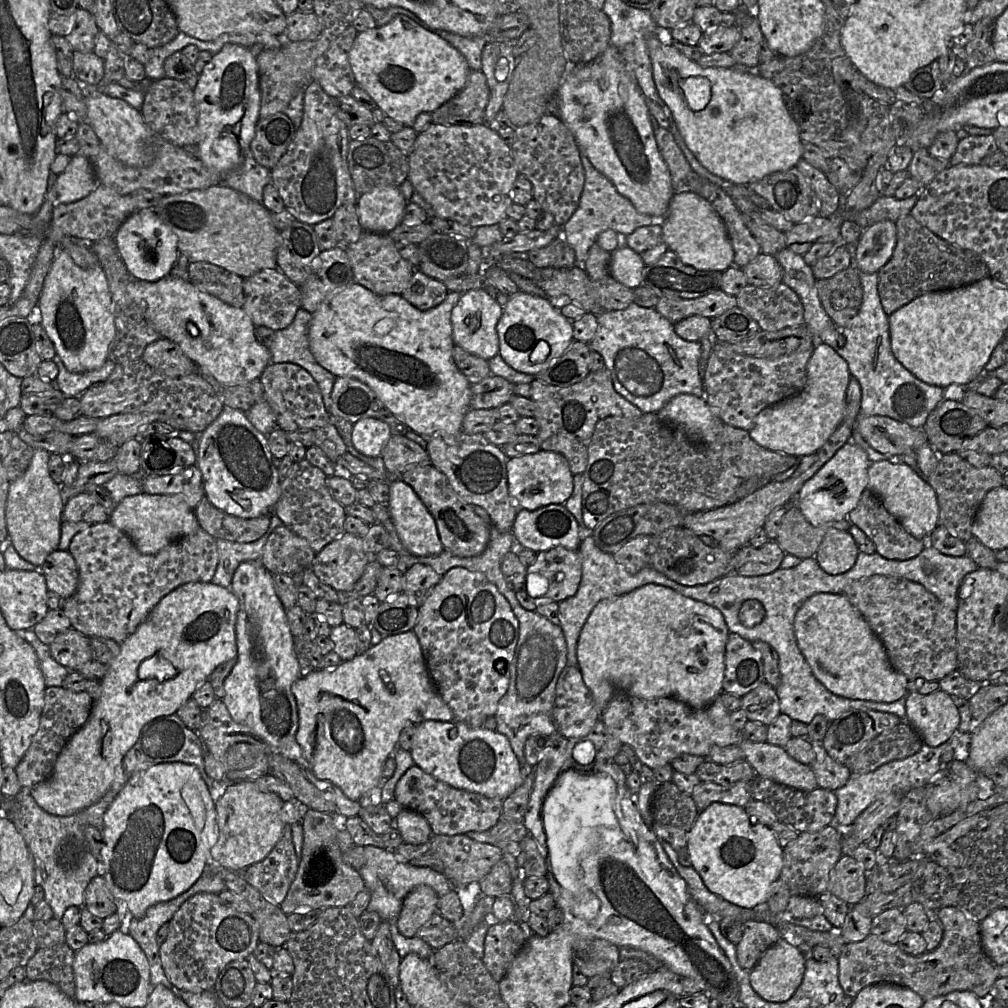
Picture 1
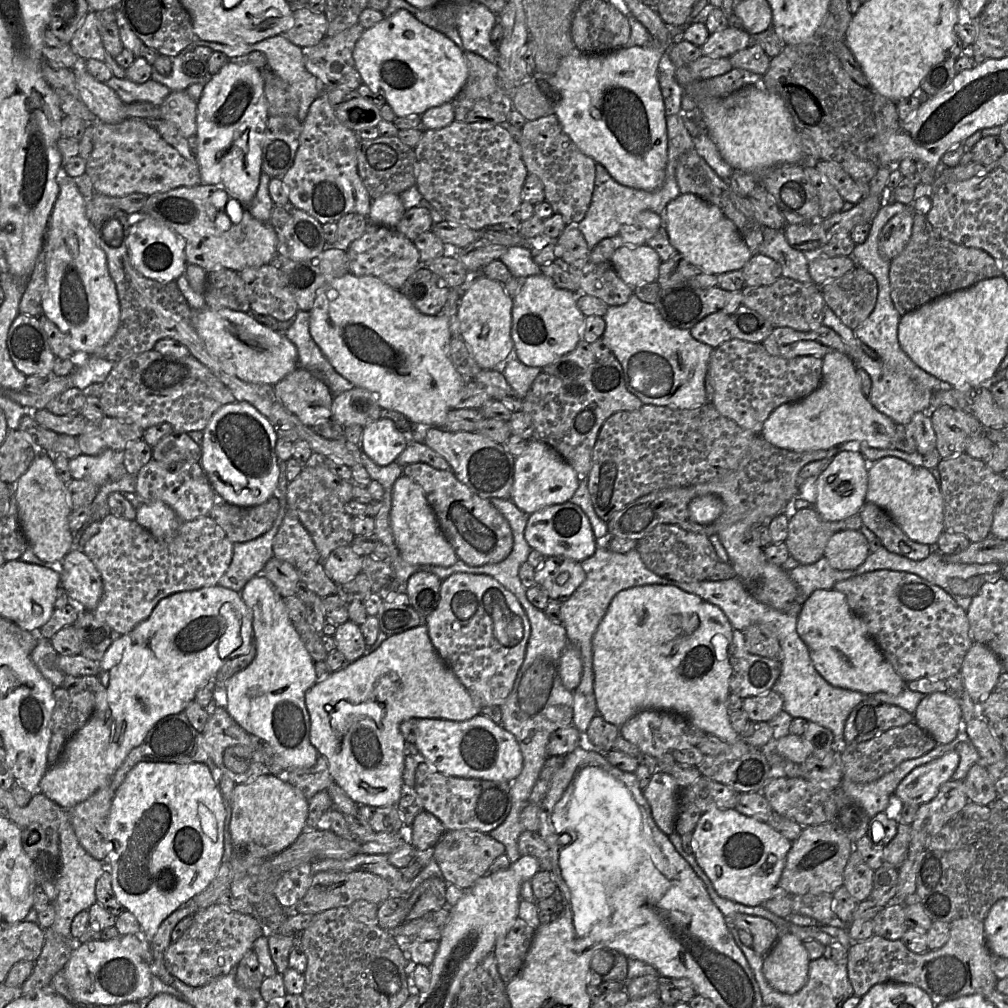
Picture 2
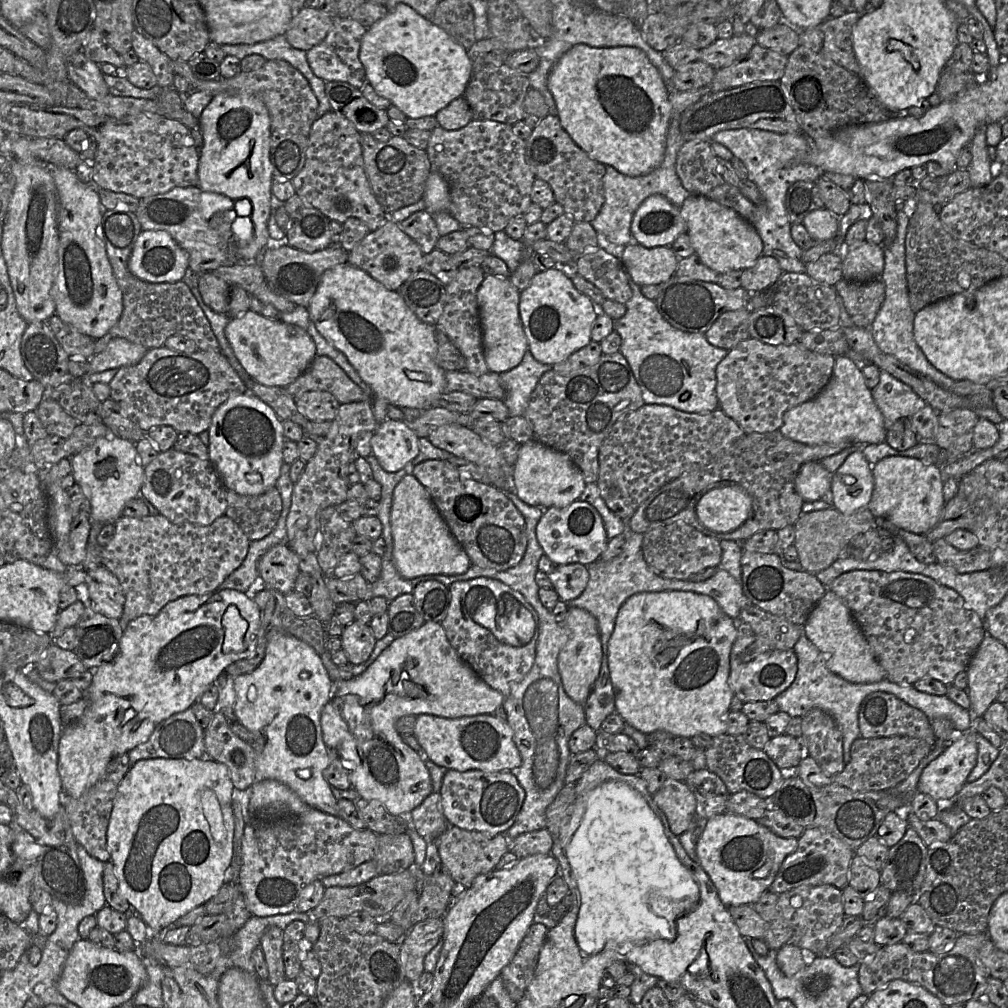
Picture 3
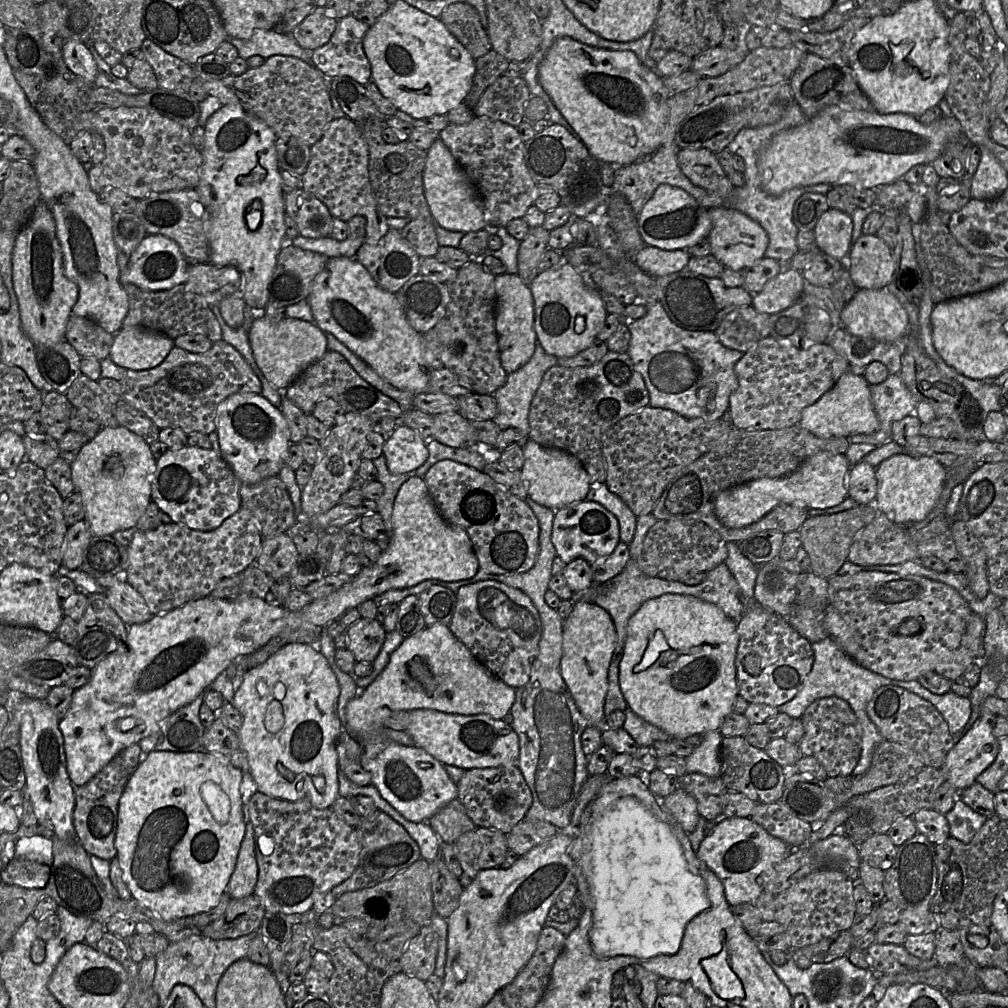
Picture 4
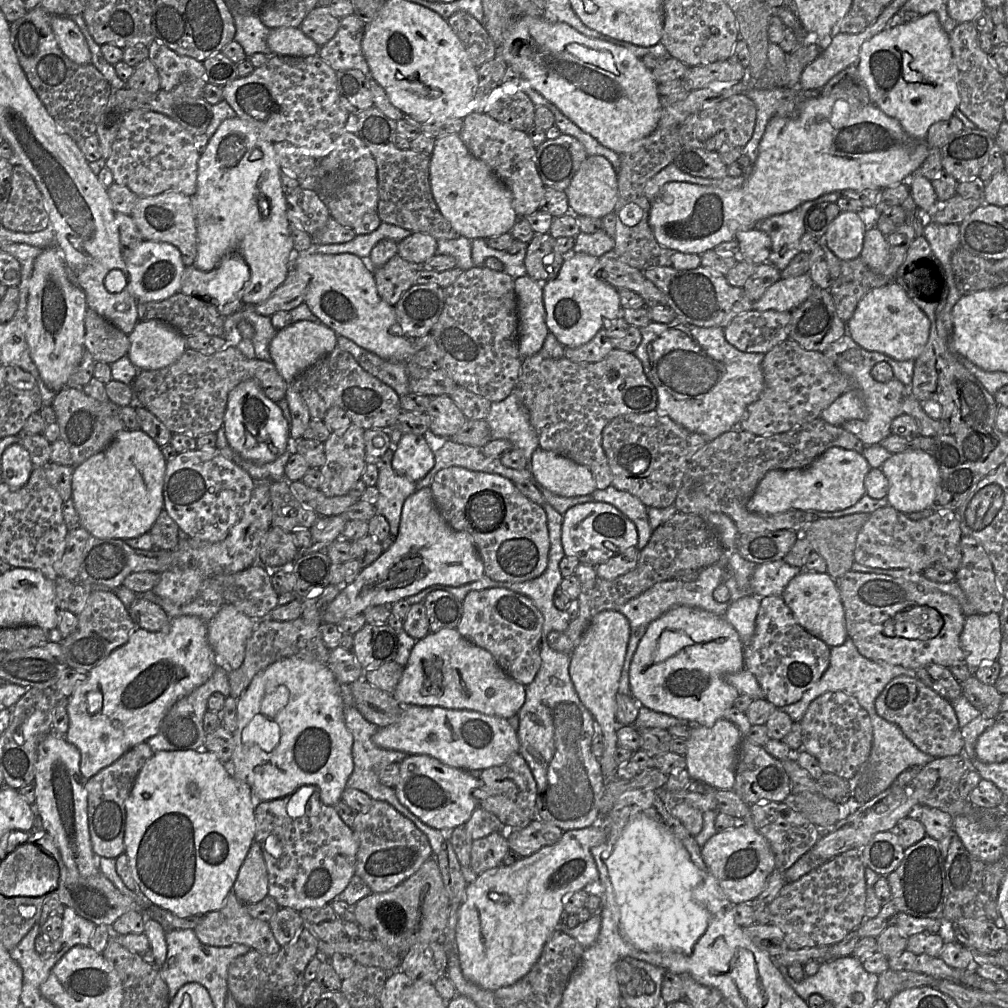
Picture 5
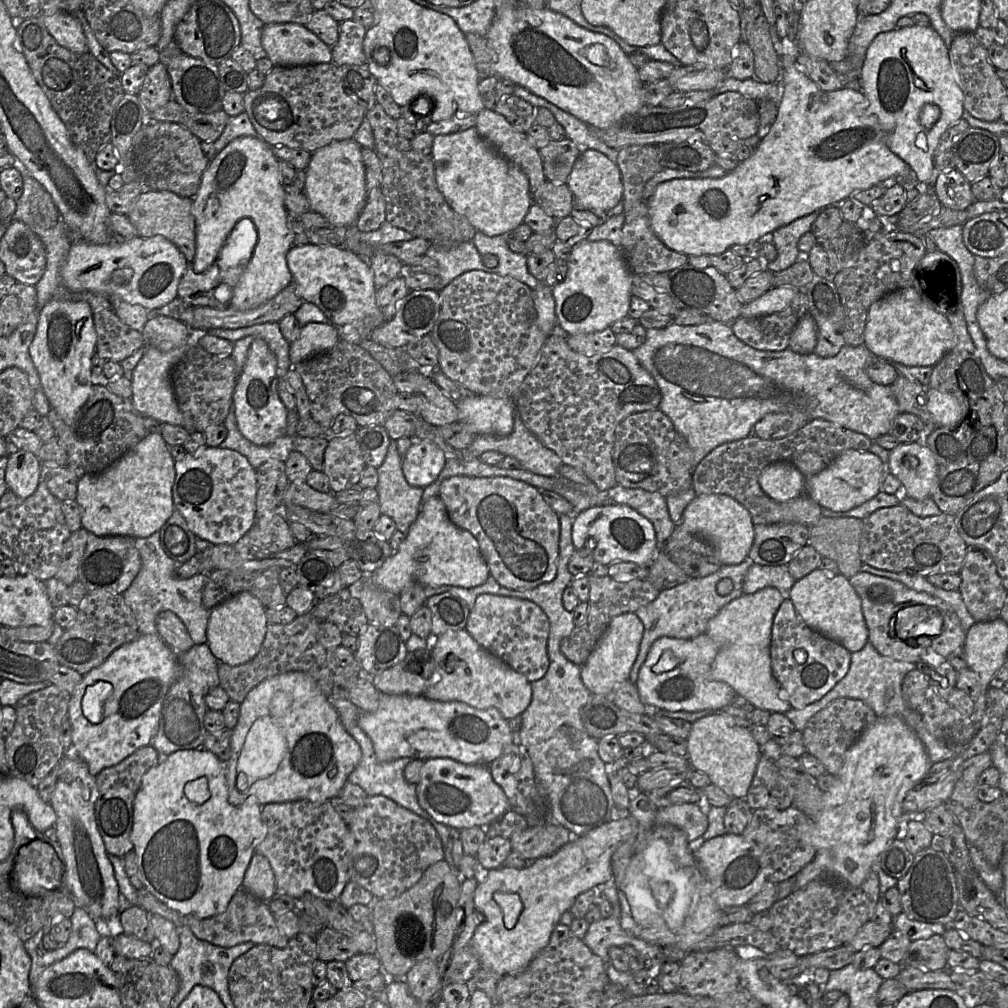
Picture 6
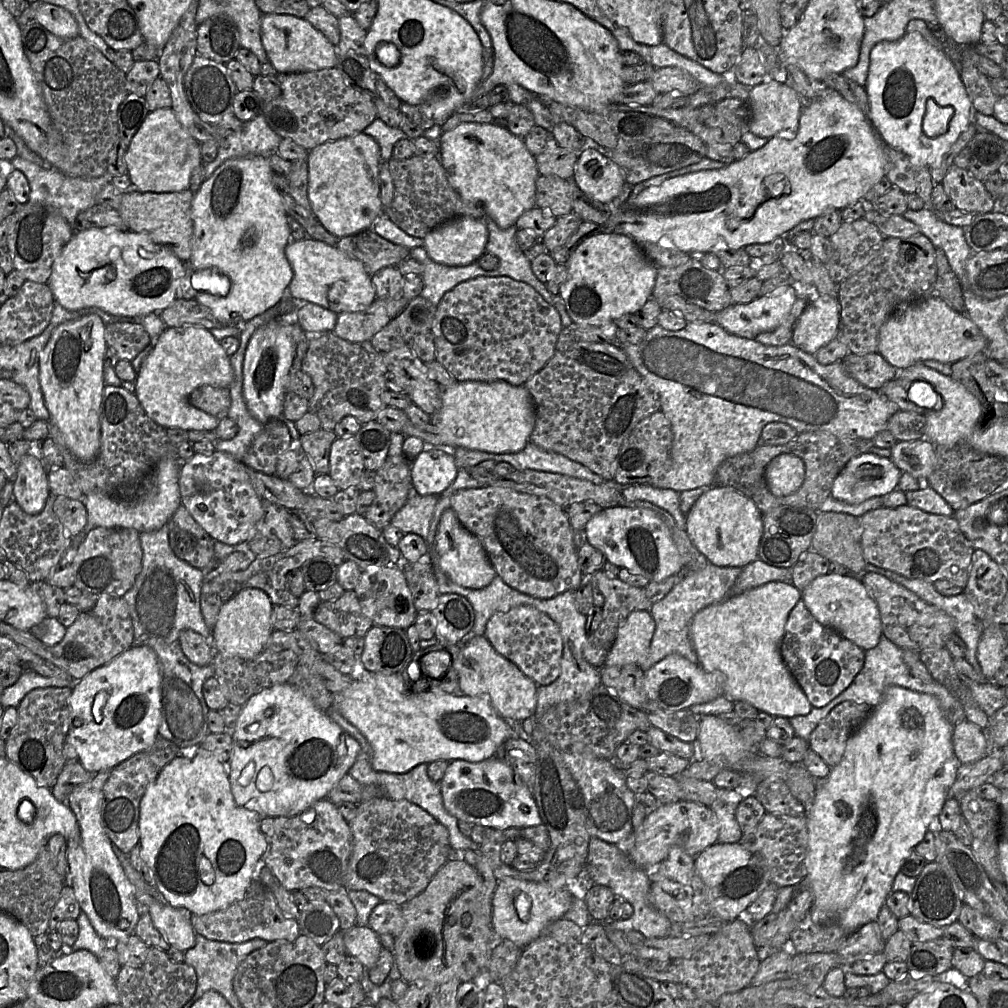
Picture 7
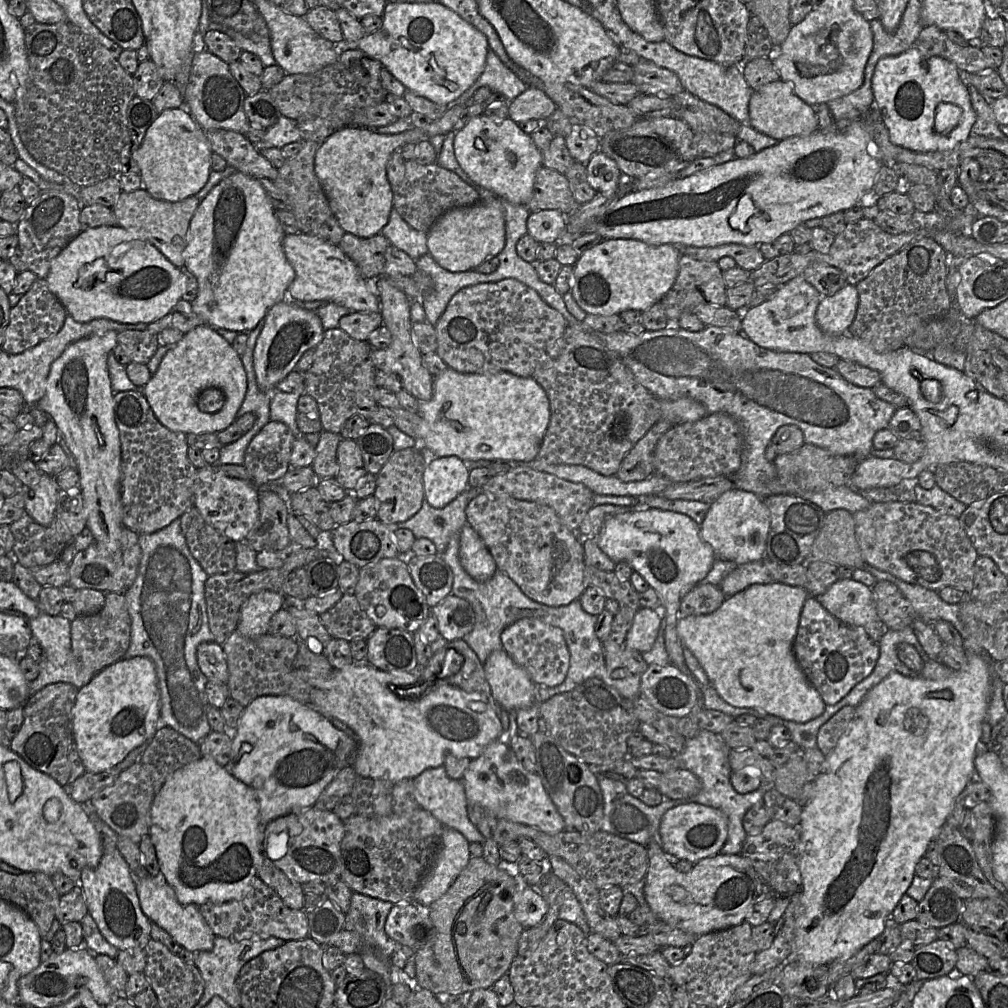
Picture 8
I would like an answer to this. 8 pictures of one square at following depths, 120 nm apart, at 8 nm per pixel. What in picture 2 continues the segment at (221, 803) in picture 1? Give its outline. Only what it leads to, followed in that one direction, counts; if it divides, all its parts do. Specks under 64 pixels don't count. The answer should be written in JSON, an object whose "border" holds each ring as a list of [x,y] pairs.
{"border":[[[263,773],[247,783],[235,784],[230,800],[229,833],[235,849],[255,858],[269,858],[288,848],[306,829],[308,799],[303,793],[277,775]]]}

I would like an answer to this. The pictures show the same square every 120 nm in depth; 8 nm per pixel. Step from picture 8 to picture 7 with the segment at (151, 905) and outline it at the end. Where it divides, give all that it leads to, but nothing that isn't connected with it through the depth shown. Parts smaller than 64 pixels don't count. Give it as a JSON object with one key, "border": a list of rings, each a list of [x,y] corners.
{"border":[[[158,903],[148,908],[154,927],[168,944],[180,951],[195,945],[196,932],[189,917],[168,903]]]}

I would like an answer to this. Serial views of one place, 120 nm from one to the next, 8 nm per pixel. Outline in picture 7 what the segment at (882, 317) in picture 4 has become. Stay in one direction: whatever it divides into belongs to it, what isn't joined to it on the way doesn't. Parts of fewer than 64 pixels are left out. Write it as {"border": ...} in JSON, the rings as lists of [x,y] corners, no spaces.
{"border":[[[937,296],[904,303],[882,325],[877,352],[898,370],[925,360],[952,364],[982,353],[988,341],[978,326],[965,314],[952,309]]]}

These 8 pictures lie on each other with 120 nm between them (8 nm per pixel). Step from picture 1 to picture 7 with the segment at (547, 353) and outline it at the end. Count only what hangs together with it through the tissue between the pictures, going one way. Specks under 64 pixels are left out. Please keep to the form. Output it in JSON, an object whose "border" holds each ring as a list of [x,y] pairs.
{"border":[[[601,233],[589,237],[571,251],[570,258],[565,264],[568,267],[568,278],[561,285],[559,295],[563,298],[566,311],[575,325],[605,325],[625,314],[634,314],[652,298],[657,267],[630,236]]]}

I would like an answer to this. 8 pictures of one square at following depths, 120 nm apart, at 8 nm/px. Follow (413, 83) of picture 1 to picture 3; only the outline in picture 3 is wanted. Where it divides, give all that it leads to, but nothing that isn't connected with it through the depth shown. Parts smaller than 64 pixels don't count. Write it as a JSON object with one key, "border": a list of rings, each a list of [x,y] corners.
{"border":[[[400,3],[362,37],[359,59],[365,69],[368,83],[379,96],[387,98],[408,118],[435,116],[456,98],[463,97],[472,77],[472,62],[467,50],[455,42],[442,28],[417,13],[412,7]]]}

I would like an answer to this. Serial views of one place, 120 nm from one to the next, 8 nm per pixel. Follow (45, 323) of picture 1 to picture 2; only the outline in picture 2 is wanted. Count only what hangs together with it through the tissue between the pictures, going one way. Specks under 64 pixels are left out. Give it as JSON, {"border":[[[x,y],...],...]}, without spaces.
{"border":[[[67,175],[57,183],[59,194],[43,236],[47,273],[42,314],[70,338],[75,353],[91,354],[116,333],[120,304],[106,254],[100,248],[95,229],[86,215],[88,199],[80,193],[74,178]]]}

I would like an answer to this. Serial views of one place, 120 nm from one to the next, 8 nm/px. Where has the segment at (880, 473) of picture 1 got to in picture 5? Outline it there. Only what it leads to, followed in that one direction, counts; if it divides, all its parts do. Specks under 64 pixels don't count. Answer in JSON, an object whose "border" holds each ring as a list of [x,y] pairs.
{"border":[[[922,450],[892,454],[881,466],[889,483],[888,505],[908,514],[931,508],[939,484],[939,467],[934,457]]]}

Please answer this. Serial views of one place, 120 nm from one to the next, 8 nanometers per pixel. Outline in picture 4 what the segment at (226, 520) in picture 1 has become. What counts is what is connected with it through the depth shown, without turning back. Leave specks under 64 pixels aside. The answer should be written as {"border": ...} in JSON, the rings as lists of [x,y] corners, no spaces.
{"border":[[[277,476],[266,478],[256,484],[242,484],[240,498],[241,508],[248,509],[257,519],[263,539],[286,533],[297,522],[289,492]]]}

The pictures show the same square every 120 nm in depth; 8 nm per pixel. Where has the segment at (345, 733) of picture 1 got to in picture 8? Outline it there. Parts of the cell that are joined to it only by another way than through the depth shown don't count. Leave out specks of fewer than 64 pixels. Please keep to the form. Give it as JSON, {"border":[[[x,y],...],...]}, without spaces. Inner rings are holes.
{"border":[[[504,649],[493,651],[483,663],[483,669],[492,699],[502,710],[518,711],[536,702],[536,685]],[[500,740],[489,744],[479,758],[470,761],[461,781],[467,803],[481,807],[497,819],[531,826],[548,835],[565,831],[564,820],[544,789],[540,777],[528,772],[511,748]]]}

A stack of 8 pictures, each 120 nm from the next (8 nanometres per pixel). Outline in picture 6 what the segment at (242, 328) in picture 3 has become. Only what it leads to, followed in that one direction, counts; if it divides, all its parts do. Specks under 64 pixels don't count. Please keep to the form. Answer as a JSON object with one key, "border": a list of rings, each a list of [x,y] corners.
{"border":[[[310,322],[301,327],[298,338],[290,343],[289,358],[297,364],[328,352],[340,340],[337,327],[331,323]]]}

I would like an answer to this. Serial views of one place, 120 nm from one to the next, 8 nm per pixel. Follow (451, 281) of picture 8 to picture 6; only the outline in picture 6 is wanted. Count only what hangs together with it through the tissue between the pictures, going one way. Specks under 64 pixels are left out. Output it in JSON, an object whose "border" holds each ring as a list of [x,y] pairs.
{"border":[[[472,241],[458,244],[432,243],[425,255],[437,261],[439,265],[438,290],[465,272],[472,270],[489,272]]]}

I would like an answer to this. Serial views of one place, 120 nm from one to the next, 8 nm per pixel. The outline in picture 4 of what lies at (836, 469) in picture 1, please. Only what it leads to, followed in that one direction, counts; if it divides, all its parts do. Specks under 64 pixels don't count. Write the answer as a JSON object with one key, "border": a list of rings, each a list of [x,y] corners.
{"border":[[[863,460],[851,466],[848,475],[848,497],[859,505],[873,505],[876,495],[875,468]]]}

